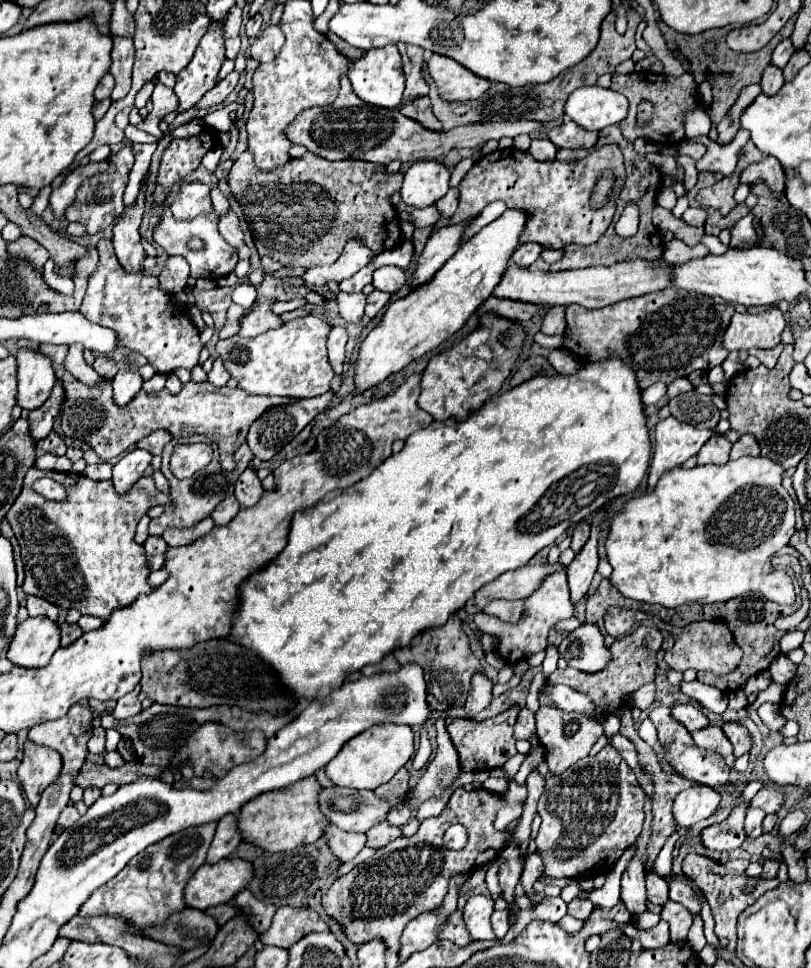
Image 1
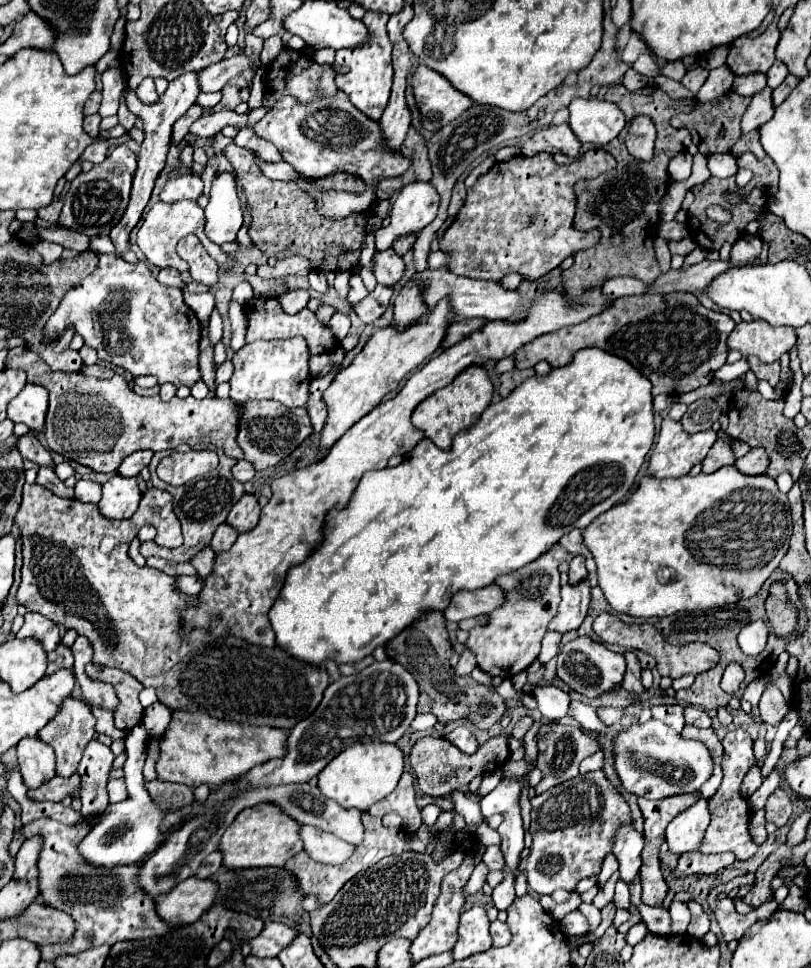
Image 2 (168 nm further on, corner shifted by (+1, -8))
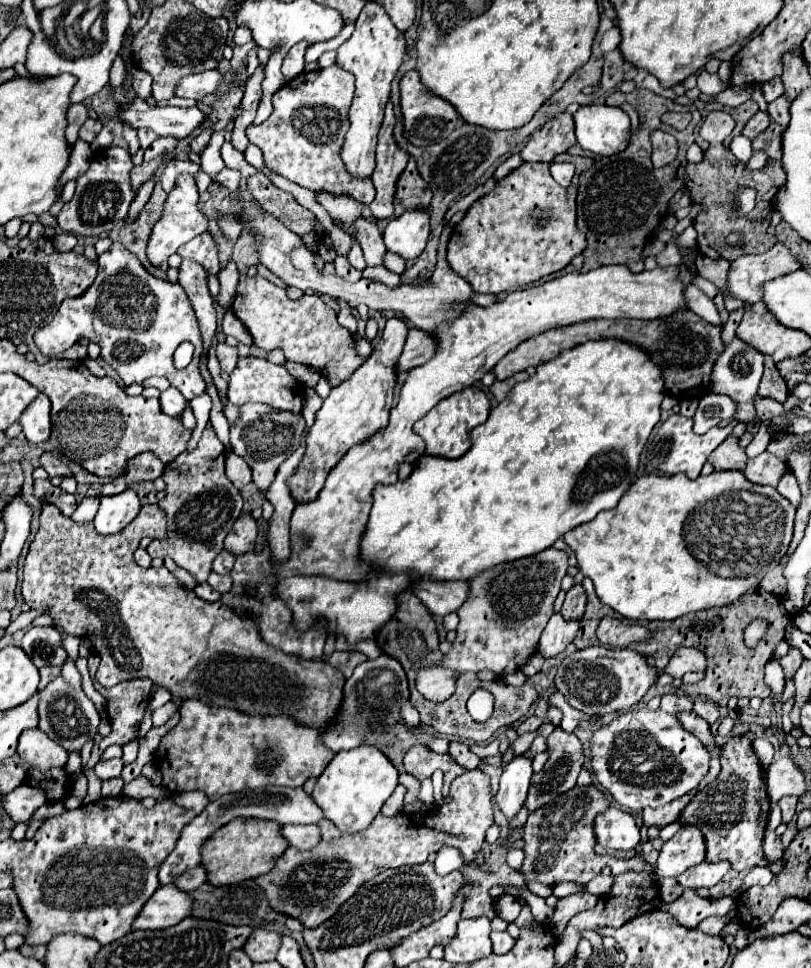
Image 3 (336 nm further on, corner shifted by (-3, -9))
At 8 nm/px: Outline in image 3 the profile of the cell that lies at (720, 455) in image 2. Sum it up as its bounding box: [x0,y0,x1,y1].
[708,436,748,470]

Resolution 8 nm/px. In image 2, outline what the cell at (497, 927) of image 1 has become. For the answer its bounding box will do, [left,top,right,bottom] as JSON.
[490,921,510,947]

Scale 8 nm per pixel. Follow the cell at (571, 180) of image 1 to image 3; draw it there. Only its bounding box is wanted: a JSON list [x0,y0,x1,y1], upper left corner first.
[448,154,594,294]

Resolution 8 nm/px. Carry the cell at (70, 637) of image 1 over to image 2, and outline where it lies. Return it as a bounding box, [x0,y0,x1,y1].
[46,645,74,675]

